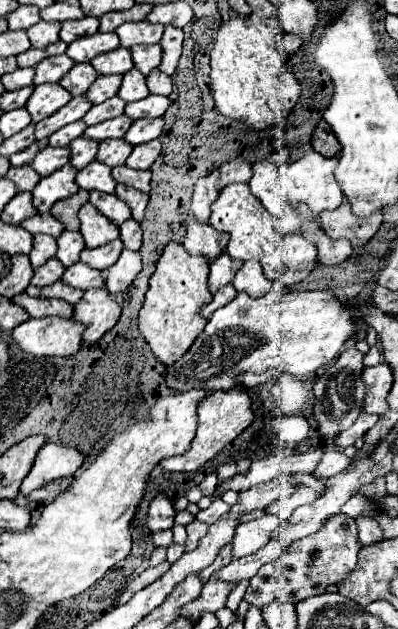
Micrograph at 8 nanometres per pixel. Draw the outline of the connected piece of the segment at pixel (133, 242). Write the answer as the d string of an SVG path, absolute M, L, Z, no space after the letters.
M134 218L126 220L120 226L120 240L122 240L124 248L140 250L140 246L142 246L142 230L140 230L140 224Z

